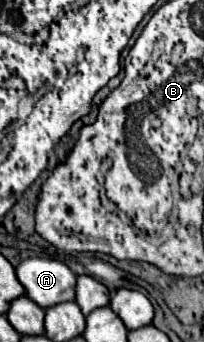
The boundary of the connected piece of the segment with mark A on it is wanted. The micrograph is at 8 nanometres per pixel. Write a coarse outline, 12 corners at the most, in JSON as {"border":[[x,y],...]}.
{"border":[[26,258],[16,276],[40,308],[74,300],[76,274]]}

